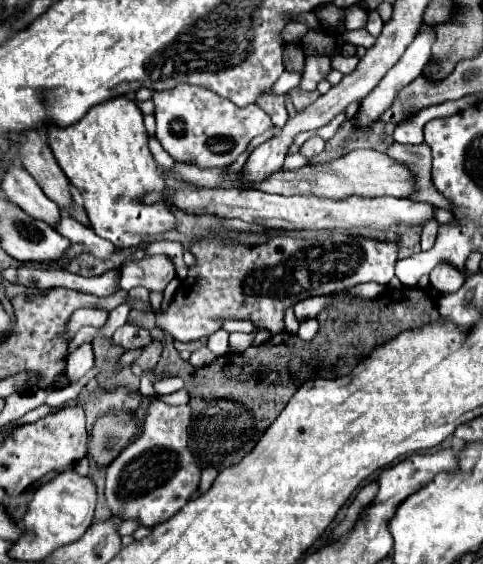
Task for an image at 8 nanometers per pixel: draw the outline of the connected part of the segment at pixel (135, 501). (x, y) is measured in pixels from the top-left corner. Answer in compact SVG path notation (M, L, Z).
M153 400L147 406L141 436L107 468L105 498L113 516L155 528L189 502L201 480L201 468L189 448L191 418L193 412L189 406L169 406L161 400Z

